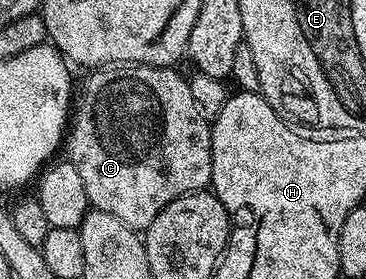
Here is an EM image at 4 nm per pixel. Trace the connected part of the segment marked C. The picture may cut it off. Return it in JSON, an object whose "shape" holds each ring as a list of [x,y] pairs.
{"shape":[[[112,64],[107,68],[97,69],[88,78],[88,83],[84,86],[84,95],[80,98],[80,107],[75,107],[74,117],[70,122],[70,129],[66,134],[67,157],[78,168],[78,176],[82,176],[82,185],[86,187],[86,196],[89,203],[95,209],[102,212],[110,212],[110,216],[118,216],[122,224],[126,224],[130,229],[143,232],[148,229],[149,224],[178,196],[183,194],[193,194],[195,190],[205,189],[212,181],[212,128],[209,119],[204,119],[204,114],[200,111],[200,106],[196,103],[196,98],[192,95],[192,90],[188,87],[188,82],[179,74],[179,69],[166,66],[141,66],[139,64]]]}

